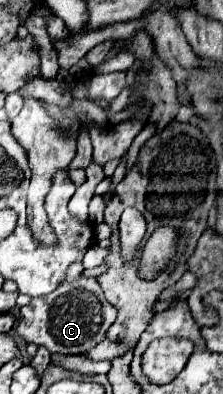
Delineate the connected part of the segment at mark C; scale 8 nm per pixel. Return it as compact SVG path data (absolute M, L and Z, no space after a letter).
M73 262L67 268L67 278L47 296L33 298L27 306L21 308L17 320L17 334L25 342L35 342L45 346L51 354L85 354L89 348L99 344L105 338L107 328L115 322L115 306L107 302L103 290L97 286L95 278L83 278L83 264Z

